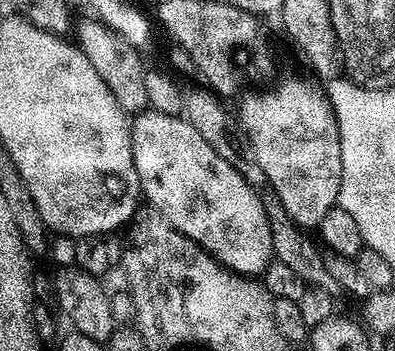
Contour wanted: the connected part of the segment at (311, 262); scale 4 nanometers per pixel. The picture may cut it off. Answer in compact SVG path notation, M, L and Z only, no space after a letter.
M200 86L200 88L193 89L192 92L188 91L185 96L185 119L191 123L193 130L197 130L197 134L201 134L201 138L205 138L205 142L209 142L209 146L213 146L213 150L217 150L217 154L221 158L225 158L225 162L229 162L229 166L233 166L237 170L237 174L241 174L241 178L245 178L245 182L249 182L251 188L262 190L259 192L259 197L265 206L265 218L269 218L269 234L273 234L272 257L285 262L285 266L290 266L307 285L316 286L321 290L334 289L336 285L333 278L329 278L329 270L325 270L320 245L314 239L311 241L307 237L310 235L298 224L295 224L293 218L289 218L285 206L281 206L281 198L277 198L277 194L268 186L261 166L257 166L257 162L249 155L244 141L233 123L232 113L230 116L226 106L222 103L226 104L214 91L208 90L206 87Z

